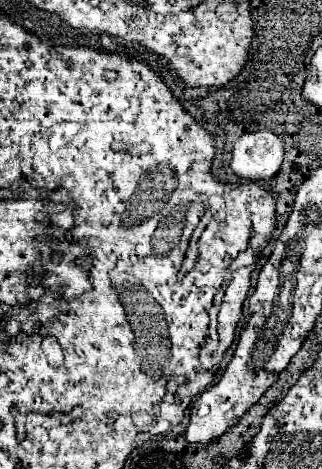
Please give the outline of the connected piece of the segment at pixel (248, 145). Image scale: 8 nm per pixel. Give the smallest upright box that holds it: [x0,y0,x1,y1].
[230,130,284,180]

